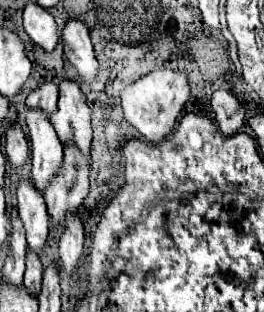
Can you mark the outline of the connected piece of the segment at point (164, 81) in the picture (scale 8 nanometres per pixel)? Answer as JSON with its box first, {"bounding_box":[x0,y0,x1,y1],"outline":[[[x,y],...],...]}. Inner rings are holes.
{"bounding_box":[120,68,190,142],"outline":[[[156,68],[148,74],[140,76],[130,86],[126,86],[120,96],[122,96],[122,108],[124,108],[126,120],[148,142],[160,142],[174,130],[176,118],[190,98],[188,76],[186,76],[186,72],[178,72],[178,70],[170,70],[170,68]]]}

